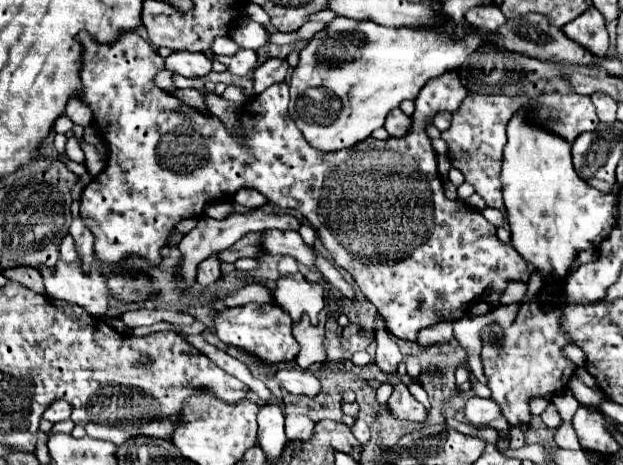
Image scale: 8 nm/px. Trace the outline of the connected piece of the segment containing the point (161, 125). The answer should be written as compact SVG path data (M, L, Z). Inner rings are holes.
M137 32L119 38L115 46L97 46L87 34L79 34L79 40L85 46L81 98L89 102L95 126L109 146L107 168L85 186L79 210L83 224L95 236L93 250L101 264L99 272L107 280L111 298L119 304L147 302L157 294L157 288L153 288L147 274L127 272L119 266L121 262L135 254L145 258L151 266L157 266L161 262L159 250L167 244L167 234L179 220L199 218L207 204L217 202L223 196L233 196L239 188L255 188L275 206L301 212L319 232L319 238L335 264L345 268L359 290L375 304L387 332L401 340L415 340L421 328L437 322L461 320L471 302L477 302L477 298L483 298L489 290L503 294L511 280L529 280L531 272L527 262L519 258L519 252L511 244L497 238L497 228L489 224L479 210L471 210L465 202L449 200L443 194L435 150L423 128L425 124L431 124L435 112L455 112L467 96L467 88L461 84L457 70L431 78L431 82L423 86L415 100L415 114L411 116L413 128L407 138L389 138L379 142L379 148L367 138L365 142L359 142L359 146L335 154L319 154L319 150L307 144L287 112L289 86L285 82L269 86L241 110L239 120L245 130L245 142L241 144L229 136L219 118L203 116L199 110L181 104L175 96L153 84L157 70L163 68L163 58L155 54L155 48Z

